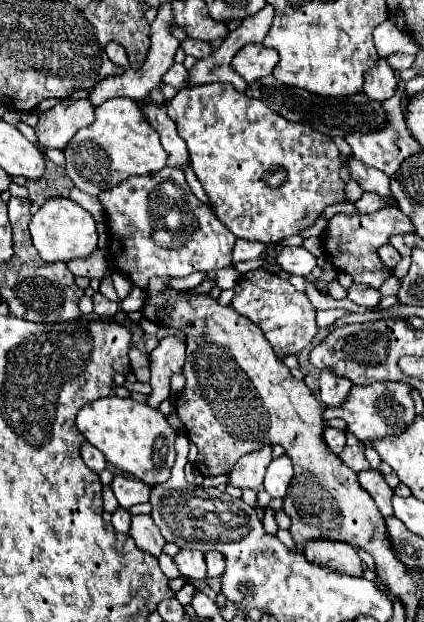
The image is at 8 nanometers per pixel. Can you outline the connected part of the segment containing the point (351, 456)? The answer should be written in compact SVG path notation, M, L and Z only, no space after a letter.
M346 430L346 446L344 450L338 454L340 460L350 466L354 472L362 472L362 470L370 470L368 460L364 458L364 442L360 442L350 430Z

